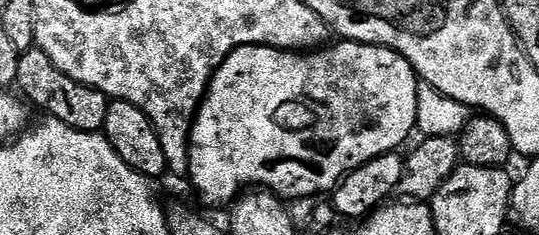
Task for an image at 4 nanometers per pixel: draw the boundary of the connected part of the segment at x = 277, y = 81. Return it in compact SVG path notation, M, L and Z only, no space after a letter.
M344 39L318 48L316 51L290 51L287 49L272 49L269 45L243 45L231 50L225 60L213 71L209 80L207 92L201 98L197 107L197 116L193 119L193 128L189 130L189 171L188 180L193 180L193 189L205 201L232 202L246 187L254 181L254 186L275 193L282 199L299 197L317 197L325 195L336 186L341 178L346 177L353 169L358 169L363 163L375 159L384 153L400 150L401 144L417 127L417 73L393 49L384 49L382 45L365 45L362 41L346 41Z

